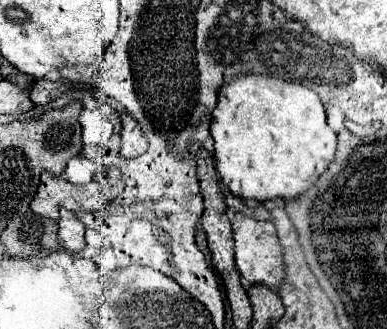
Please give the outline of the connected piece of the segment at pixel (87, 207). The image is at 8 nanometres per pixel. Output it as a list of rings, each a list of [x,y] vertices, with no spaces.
[[[43,172],[39,190],[31,202],[31,210],[43,218],[57,220],[59,208],[71,212],[95,212],[109,204],[123,190],[121,180],[91,180],[83,186],[73,186],[61,178]]]

